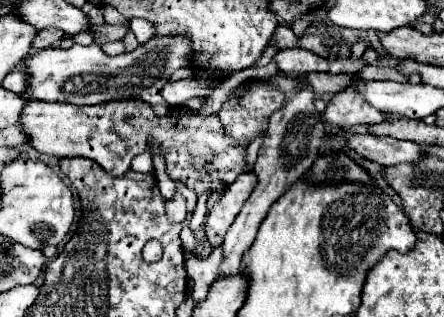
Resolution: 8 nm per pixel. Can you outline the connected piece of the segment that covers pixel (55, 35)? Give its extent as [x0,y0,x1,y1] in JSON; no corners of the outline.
[34,29,64,49]

